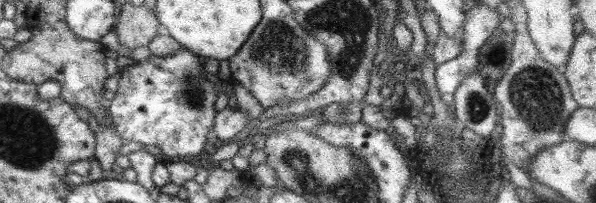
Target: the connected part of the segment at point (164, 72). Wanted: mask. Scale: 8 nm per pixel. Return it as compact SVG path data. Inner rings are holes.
M182 48L167 56L153 56L133 62L118 73L115 96L106 102L114 130L126 144L142 147L146 144L161 150L165 163L195 155L206 149L207 133L212 130L217 92L205 79L203 59Z

